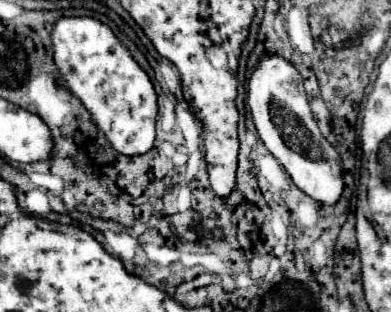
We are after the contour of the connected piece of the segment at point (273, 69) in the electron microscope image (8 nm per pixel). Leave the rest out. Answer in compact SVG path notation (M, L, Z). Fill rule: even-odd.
M265 50L249 78L247 104L251 108L259 138L283 164L293 184L321 204L335 204L345 186L341 156L319 132L317 122L311 116L299 70L283 56Z

